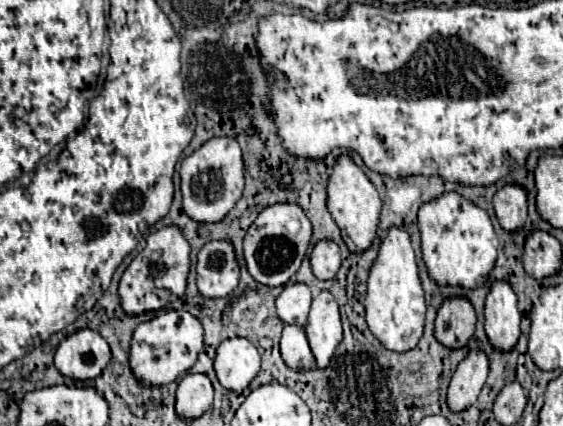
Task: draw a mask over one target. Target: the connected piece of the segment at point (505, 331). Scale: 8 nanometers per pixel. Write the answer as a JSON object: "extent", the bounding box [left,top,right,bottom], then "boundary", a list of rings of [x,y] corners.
{"extent":[486,279,520,351],"boundary":[[[496,279],[490,287],[490,293],[486,295],[486,335],[490,339],[490,343],[494,343],[494,347],[498,347],[500,351],[508,351],[516,345],[518,337],[520,337],[520,311],[516,307],[518,299],[516,293],[512,289],[512,285],[508,281]]]}

